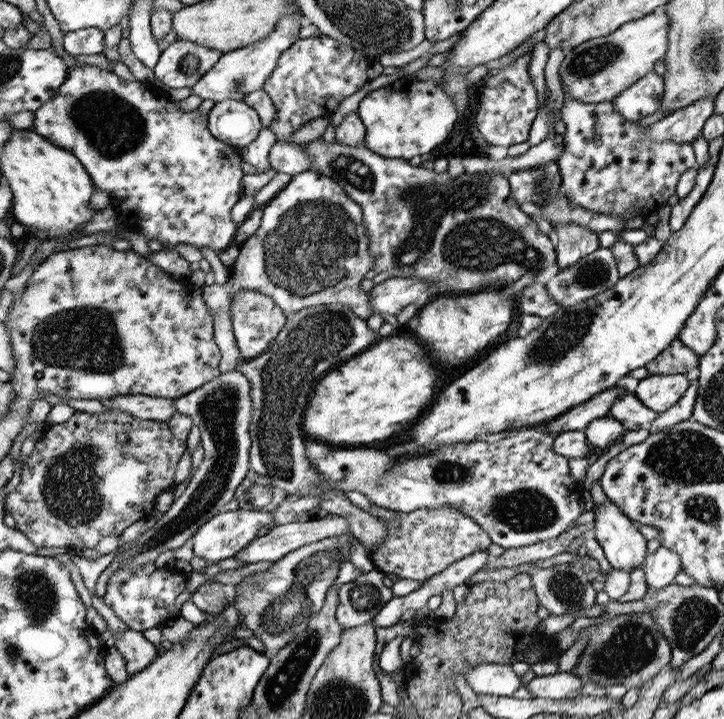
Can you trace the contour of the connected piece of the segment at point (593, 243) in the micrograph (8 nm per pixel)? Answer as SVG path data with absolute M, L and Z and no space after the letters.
M562 223L556 229L556 264L560 268L570 268L578 260L600 248L598 233L584 225Z

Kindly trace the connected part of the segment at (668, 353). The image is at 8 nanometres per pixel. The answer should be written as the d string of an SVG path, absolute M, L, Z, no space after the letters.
M676 338L655 360L646 364L649 375L688 375L699 366L699 357Z

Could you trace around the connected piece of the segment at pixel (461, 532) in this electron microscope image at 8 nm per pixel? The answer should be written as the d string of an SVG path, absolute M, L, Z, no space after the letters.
M418 508L412 512L396 512L394 522L381 519L388 529L388 538L382 544L368 549L368 556L382 573L398 574L400 578L409 578L424 582L450 565L462 560L474 552L487 550L490 537L480 524L456 508Z

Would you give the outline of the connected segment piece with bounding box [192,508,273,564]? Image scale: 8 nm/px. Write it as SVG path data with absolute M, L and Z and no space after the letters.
M238 508L234 511L220 513L203 524L192 536L194 554L205 558L210 564L217 563L224 558L232 558L258 536L262 526L266 526L272 521L273 516L267 511Z

